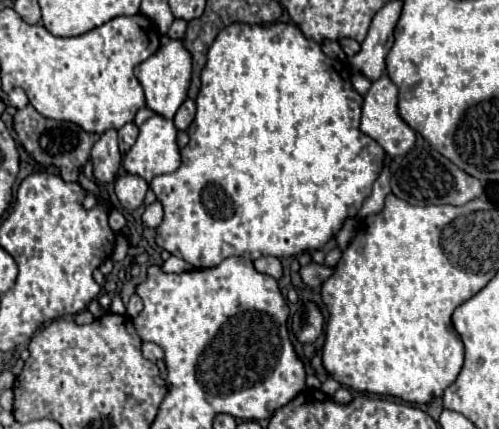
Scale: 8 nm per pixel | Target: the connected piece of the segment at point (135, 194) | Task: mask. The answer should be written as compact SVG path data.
M126 173L126 175L116 177L116 181L114 181L114 193L116 193L118 201L130 211L134 211L142 205L146 191L148 191L148 183L138 175Z

